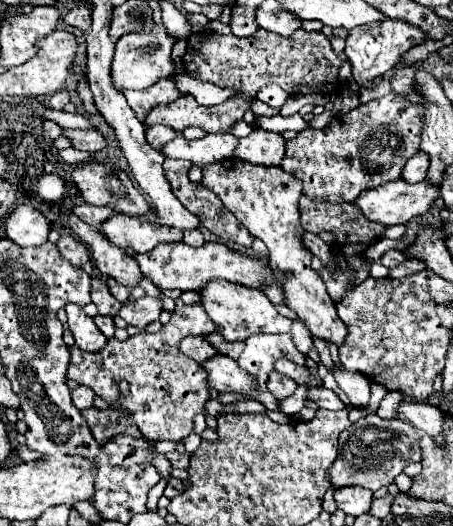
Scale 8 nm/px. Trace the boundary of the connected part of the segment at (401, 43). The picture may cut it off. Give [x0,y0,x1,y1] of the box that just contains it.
[345,18,427,88]

